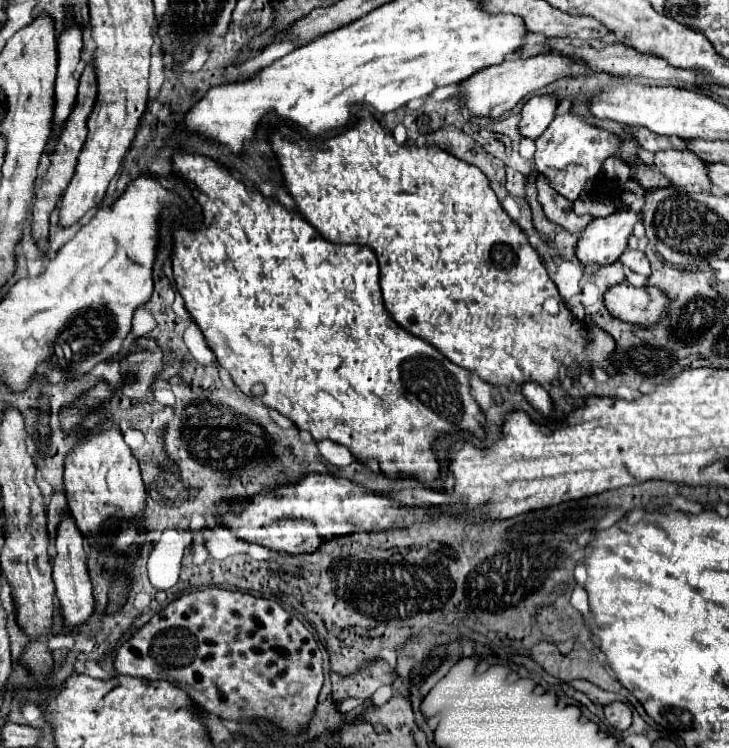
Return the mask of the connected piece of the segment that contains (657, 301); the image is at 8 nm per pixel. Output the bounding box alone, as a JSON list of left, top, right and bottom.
[604,280,668,326]

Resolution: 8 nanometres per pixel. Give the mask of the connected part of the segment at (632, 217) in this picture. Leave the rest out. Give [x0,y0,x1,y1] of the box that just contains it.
[576,210,640,272]

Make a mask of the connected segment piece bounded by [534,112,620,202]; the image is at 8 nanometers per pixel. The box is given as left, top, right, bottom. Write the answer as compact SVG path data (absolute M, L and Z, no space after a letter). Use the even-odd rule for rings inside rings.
M568 112L568 114L556 116L554 122L546 128L546 132L536 140L534 166L542 176L546 176L548 184L560 196L574 202L584 190L586 182L600 174L604 160L612 156L618 150L618 146L620 146L620 140L614 134L594 128L592 124L586 124L580 116Z

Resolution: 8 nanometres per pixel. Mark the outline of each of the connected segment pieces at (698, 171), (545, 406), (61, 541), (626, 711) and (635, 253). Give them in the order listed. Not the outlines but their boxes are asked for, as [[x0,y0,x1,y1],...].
[[654,150,712,192],[520,382,552,416],[52,516,94,628],[604,702,632,730],[620,250,650,276]]

